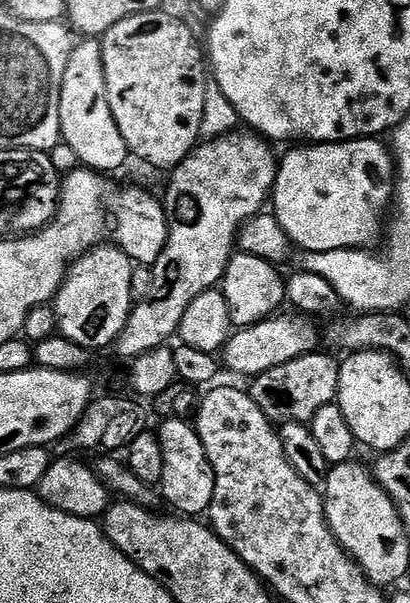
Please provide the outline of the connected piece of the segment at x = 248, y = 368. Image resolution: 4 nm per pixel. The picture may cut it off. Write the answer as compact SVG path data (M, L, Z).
M275 314L253 325L236 329L221 351L222 365L235 374L252 378L301 355L314 353L319 346L319 330L310 323L312 321L297 314L281 315Z

